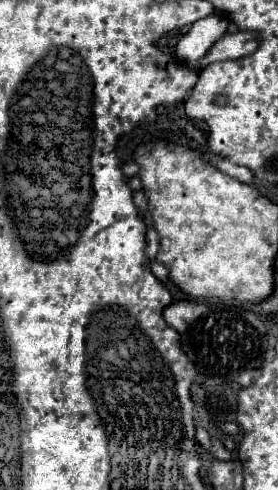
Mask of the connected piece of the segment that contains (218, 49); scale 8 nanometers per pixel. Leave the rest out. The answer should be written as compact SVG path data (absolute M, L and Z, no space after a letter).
M234 31L226 33L214 43L214 51L210 49L204 57L206 65L214 61L226 61L226 59L240 59L246 55L252 55L258 49L260 37L254 31Z

